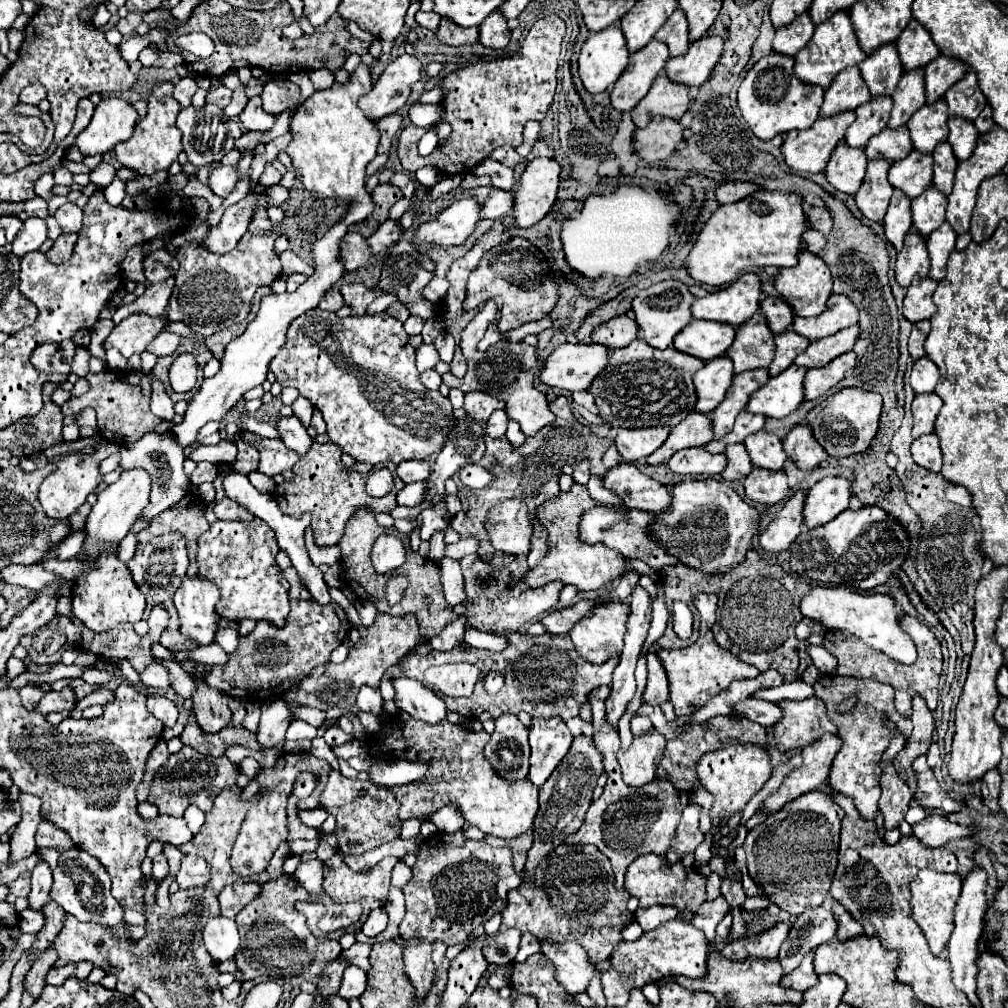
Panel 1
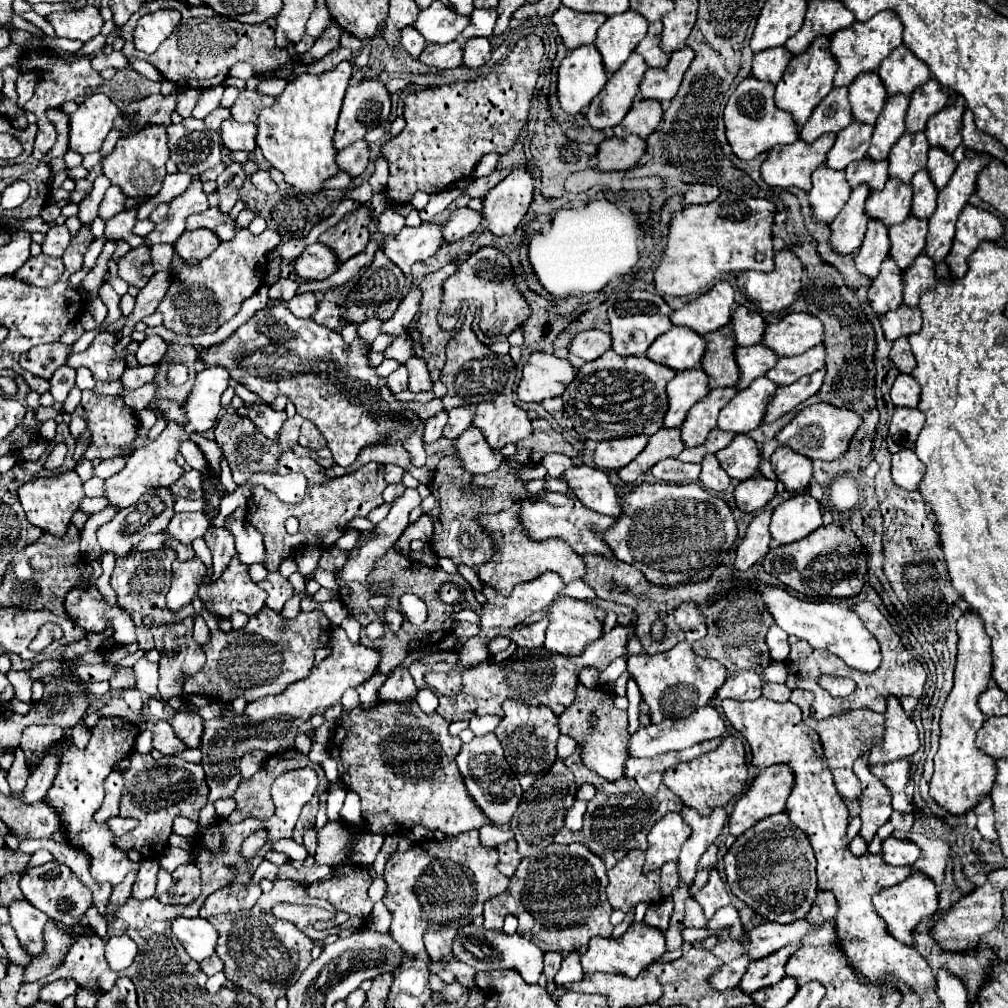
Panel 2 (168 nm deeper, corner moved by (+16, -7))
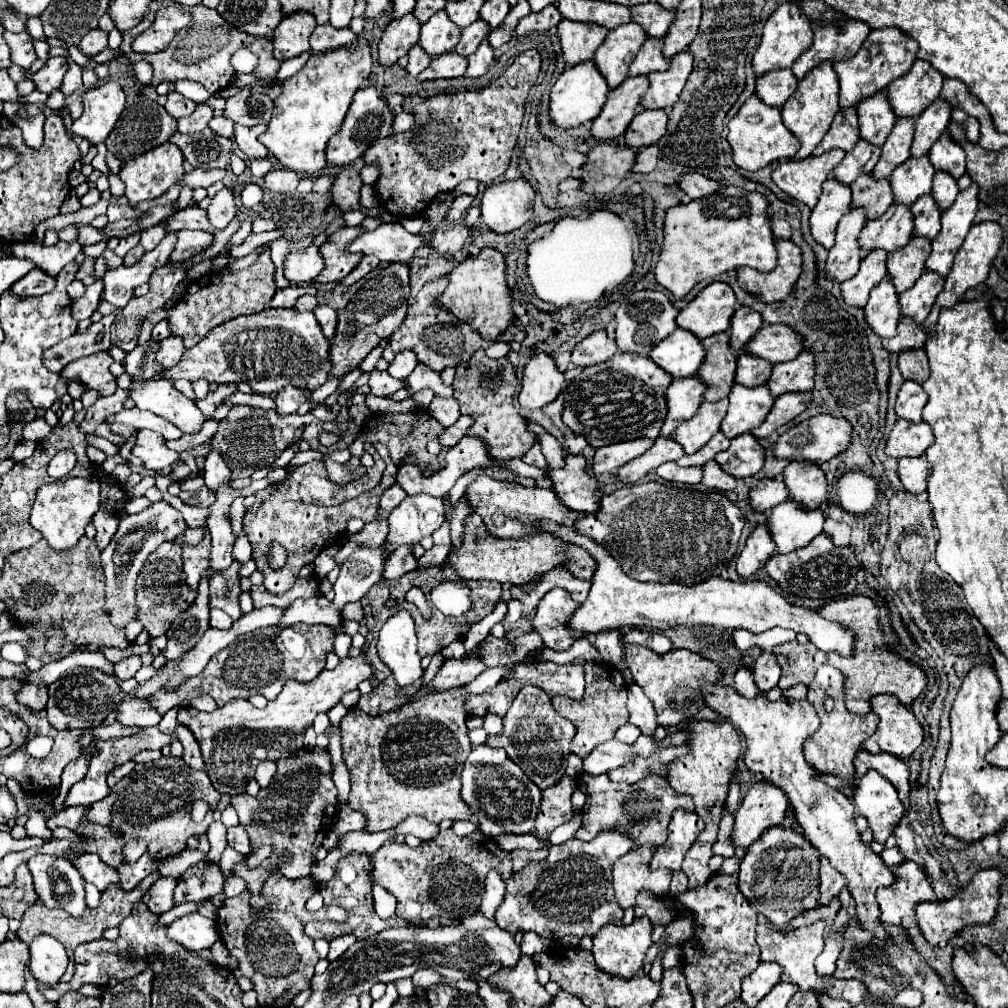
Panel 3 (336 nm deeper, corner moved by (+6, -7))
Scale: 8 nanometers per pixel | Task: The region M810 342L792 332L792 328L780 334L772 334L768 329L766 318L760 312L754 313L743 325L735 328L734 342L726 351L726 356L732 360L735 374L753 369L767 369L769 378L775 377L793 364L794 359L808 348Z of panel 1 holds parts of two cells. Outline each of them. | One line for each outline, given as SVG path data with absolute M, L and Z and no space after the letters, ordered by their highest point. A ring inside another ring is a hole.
M757 312L735 328L734 342L725 355L732 360L734 373L740 374L753 369L767 369L774 353L772 331L768 329L764 315Z
M792 328L780 334L773 334L773 342L775 345L775 353L773 361L767 367L769 378L775 377L793 364L794 359L800 353L808 348L810 342L792 332Z

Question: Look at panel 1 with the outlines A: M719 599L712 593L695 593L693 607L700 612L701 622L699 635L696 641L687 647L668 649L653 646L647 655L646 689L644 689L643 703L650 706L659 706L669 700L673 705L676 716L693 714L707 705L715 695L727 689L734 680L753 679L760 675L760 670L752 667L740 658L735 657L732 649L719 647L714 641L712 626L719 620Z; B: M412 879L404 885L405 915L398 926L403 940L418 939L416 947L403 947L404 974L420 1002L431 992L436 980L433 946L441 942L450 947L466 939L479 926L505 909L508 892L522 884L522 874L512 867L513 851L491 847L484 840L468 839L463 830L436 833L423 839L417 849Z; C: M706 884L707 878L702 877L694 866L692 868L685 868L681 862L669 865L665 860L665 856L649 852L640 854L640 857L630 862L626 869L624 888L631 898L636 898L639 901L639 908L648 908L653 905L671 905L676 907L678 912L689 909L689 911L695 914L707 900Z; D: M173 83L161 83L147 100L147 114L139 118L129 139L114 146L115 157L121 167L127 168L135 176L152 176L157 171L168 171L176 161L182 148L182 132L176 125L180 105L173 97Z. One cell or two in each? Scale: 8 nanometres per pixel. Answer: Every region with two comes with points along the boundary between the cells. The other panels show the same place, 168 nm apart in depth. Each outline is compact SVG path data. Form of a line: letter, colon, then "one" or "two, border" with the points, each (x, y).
A: two, border (657, 648), (655, 654), (663, 667), (667, 679), (669, 699)
B: one
C: one
D: one

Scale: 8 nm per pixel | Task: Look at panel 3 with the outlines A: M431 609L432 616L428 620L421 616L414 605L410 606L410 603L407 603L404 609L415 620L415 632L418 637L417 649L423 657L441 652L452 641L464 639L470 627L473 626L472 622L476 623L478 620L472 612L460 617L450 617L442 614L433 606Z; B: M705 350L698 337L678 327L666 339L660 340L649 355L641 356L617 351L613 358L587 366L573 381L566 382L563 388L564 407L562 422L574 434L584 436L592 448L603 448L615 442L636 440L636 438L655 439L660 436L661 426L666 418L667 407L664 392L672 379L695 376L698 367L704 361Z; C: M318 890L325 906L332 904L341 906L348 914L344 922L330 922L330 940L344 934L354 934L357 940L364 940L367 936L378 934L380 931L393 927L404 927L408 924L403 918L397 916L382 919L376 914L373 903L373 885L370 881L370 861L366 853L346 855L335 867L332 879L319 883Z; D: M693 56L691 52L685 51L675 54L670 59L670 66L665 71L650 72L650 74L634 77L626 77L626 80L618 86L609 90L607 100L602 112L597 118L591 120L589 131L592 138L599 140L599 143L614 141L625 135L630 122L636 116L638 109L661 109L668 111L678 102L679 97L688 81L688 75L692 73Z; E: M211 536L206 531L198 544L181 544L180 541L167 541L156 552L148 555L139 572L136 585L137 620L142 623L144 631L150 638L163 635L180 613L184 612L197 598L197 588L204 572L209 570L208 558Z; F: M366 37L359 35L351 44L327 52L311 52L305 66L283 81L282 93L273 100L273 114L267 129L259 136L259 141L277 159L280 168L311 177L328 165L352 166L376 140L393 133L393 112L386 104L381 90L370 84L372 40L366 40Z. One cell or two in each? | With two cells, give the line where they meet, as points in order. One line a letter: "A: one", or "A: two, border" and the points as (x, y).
A: one
B: two, border (649, 355), (658, 366), (673, 378)
C: one
D: two, border (647, 75), (648, 87), (640, 98), (640, 107)
E: two, border (182, 544), (181, 559), (185, 581), (189, 587), (196, 589)
F: two, border (369, 84), (353, 94), (340, 127), (327, 140), (325, 161), (328, 164)

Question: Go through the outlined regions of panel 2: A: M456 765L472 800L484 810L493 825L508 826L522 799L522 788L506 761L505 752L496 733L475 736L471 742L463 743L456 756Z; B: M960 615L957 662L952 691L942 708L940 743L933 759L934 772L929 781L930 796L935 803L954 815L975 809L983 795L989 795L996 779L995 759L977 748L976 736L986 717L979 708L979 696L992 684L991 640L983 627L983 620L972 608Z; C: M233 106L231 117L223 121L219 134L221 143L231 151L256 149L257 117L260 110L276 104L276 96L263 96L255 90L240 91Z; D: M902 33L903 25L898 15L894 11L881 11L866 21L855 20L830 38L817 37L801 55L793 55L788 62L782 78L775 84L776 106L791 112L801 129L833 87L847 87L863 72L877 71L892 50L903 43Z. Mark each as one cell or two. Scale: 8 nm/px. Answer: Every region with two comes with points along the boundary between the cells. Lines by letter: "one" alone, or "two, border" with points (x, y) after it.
A: one
B: one
C: two, border (231, 117), (237, 121), (256, 124)
D: two, border (829, 38), (830, 54), (838, 65), (833, 80), (834, 86)

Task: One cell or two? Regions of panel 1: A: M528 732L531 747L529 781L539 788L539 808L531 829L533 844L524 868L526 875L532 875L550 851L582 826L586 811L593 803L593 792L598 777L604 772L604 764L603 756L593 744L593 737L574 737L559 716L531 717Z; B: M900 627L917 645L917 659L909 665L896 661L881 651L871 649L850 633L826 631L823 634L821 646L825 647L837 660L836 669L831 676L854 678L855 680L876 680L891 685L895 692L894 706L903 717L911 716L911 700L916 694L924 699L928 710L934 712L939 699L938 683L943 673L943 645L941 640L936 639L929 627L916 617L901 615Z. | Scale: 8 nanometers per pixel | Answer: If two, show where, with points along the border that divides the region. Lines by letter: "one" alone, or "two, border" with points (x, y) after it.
A: two, border (574, 737), (567, 752), (538, 787)
B: one

